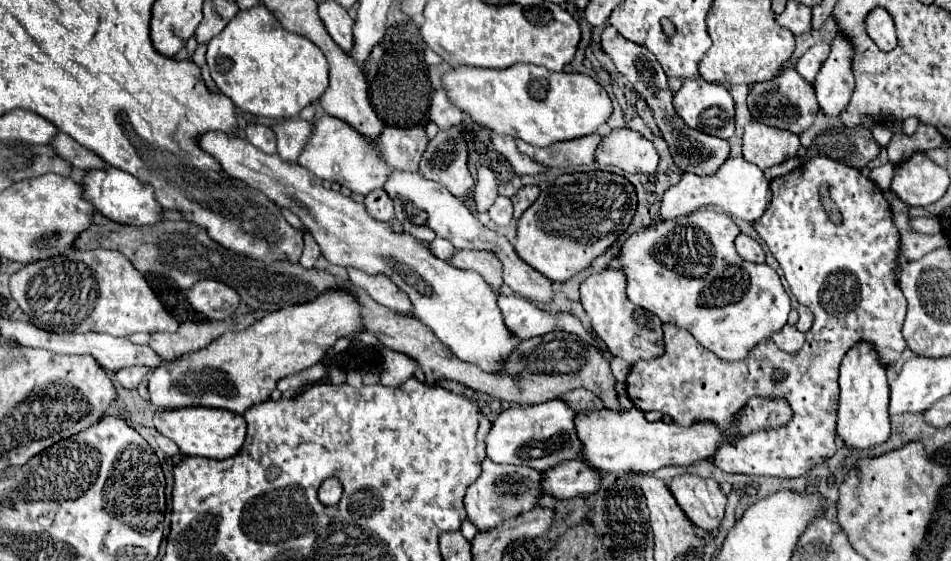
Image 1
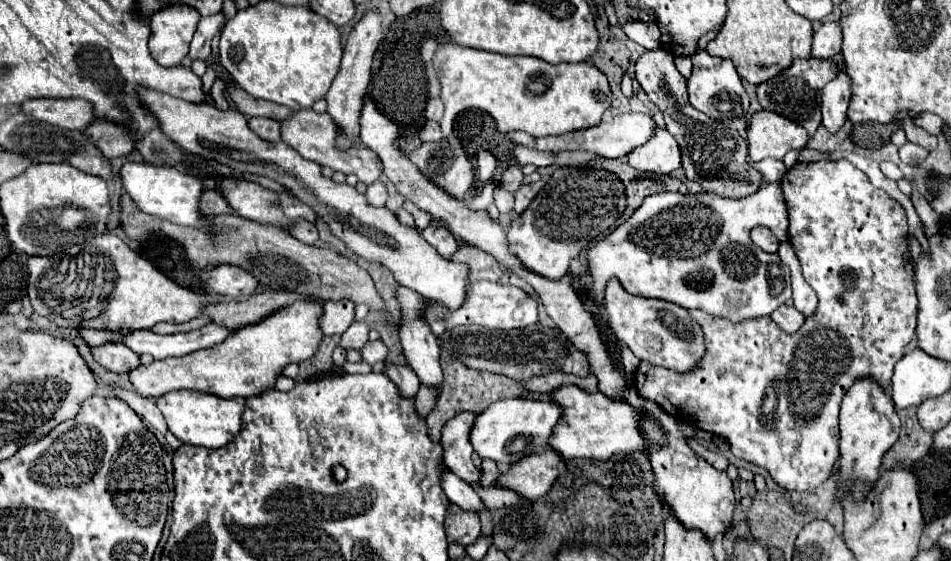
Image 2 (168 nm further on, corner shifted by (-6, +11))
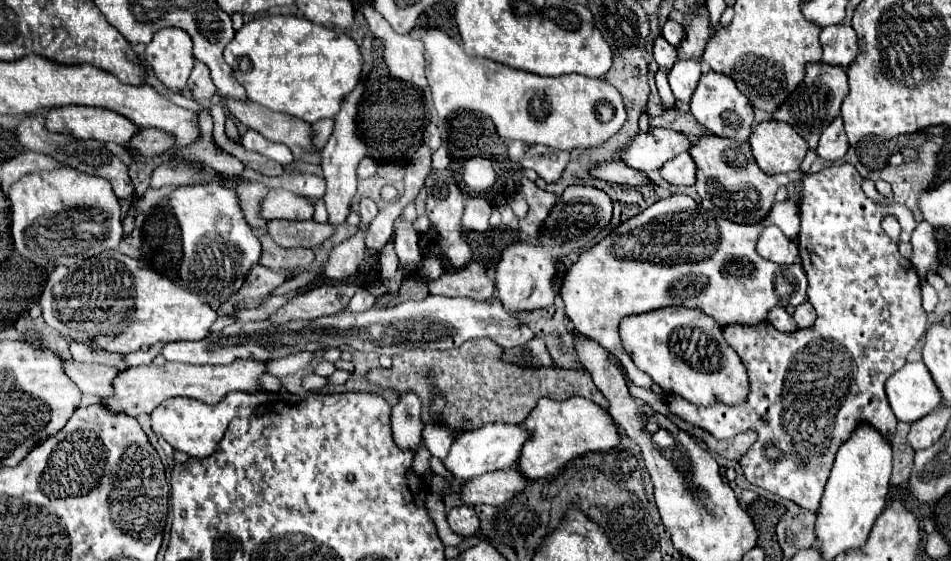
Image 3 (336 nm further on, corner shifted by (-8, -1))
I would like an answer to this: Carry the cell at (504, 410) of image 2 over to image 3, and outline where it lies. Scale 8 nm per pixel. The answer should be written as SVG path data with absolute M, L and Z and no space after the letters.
M506 423L484 425L480 429L460 433L442 463L456 479L472 479L472 477L484 475L488 471L510 469L512 465L516 467L516 461L520 457L520 449L526 439L528 439L528 433L524 429L520 429L518 425L506 425Z

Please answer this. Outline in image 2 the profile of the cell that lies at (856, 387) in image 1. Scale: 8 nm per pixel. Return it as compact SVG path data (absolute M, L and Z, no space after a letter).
M872 377L854 381L854 385L846 391L842 405L840 405L840 469L842 469L842 477L844 477L844 489L838 491L838 499L846 491L852 491L854 497L858 497L858 499L868 493L872 483L878 479L880 459L894 445L894 441L898 439L898 433L900 433L900 421L898 421L896 409L894 409L894 401L886 393L886 389L882 389L882 385L878 385L878 381L872 381Z

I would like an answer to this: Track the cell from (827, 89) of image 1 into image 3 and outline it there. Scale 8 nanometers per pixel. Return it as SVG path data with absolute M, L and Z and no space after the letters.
M834 119L832 125L828 125L822 135L820 135L820 143L816 147L818 157L822 157L824 161L840 161L848 151L848 141L846 141L846 133L842 127L842 119Z

